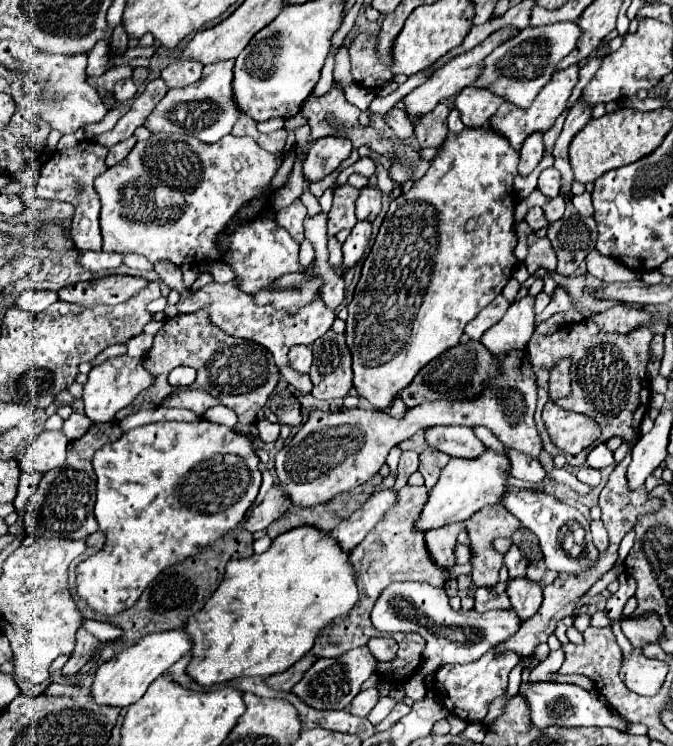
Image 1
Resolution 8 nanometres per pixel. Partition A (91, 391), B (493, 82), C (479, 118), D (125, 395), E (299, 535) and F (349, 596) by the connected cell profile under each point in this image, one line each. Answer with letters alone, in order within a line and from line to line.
A D
B
C
E F

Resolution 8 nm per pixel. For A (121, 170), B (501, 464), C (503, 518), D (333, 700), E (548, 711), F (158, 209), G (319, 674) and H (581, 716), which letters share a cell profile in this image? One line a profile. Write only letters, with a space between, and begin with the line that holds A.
A F
B
C
D G
E H

